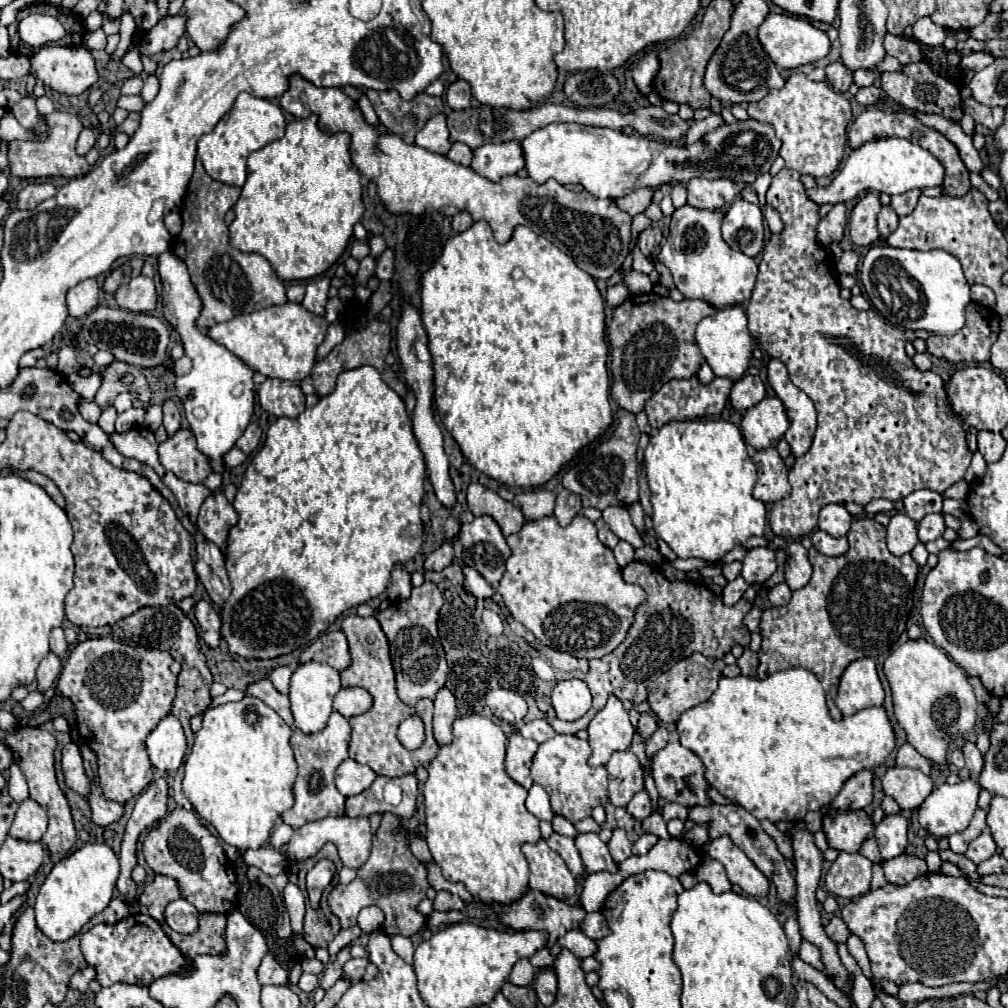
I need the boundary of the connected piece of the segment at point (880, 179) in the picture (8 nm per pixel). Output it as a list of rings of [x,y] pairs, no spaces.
[[[877,139],[867,145],[851,151],[849,161],[845,161],[841,173],[827,187],[807,189],[807,197],[817,205],[835,205],[841,201],[855,199],[863,191],[879,191],[887,195],[899,195],[909,189],[925,189],[925,187],[941,187],[945,177],[945,169],[927,149],[915,145],[907,139]]]

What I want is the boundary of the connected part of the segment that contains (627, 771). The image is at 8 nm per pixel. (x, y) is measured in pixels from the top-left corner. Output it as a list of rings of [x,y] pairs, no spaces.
[[[617,751],[605,765],[609,773],[609,801],[615,807],[625,807],[631,797],[643,791],[641,763],[631,751]]]

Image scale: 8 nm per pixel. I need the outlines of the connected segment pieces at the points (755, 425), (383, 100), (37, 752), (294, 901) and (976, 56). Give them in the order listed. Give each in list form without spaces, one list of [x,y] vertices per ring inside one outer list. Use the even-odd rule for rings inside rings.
[[[765,397],[745,413],[741,427],[745,441],[753,449],[761,451],[767,447],[777,447],[789,429],[789,417],[783,401],[779,397]]]
[[[367,89],[369,97],[379,121],[391,131],[403,137],[405,143],[413,143],[415,133],[423,129],[423,125],[437,113],[443,111],[441,97],[431,97],[425,93],[415,95],[411,101],[403,101],[397,91],[375,91]]]
[[[21,727],[15,733],[9,733],[9,737],[3,743],[13,749],[15,761],[19,761],[19,767],[21,767],[25,779],[27,779],[31,799],[37,801],[49,815],[49,829],[43,835],[41,843],[47,845],[47,849],[51,853],[67,853],[73,847],[77,835],[75,835],[75,827],[73,827],[73,819],[71,819],[67,799],[61,791],[61,787],[57,785],[57,777],[55,777],[55,767],[53,767],[53,763],[55,763],[53,753],[55,753],[55,745],[57,745],[55,737],[47,731],[43,731],[43,729]]]
[[[287,883],[287,887],[285,887],[285,907],[291,917],[293,933],[301,935],[303,933],[303,917],[305,917],[305,901],[303,901],[299,887],[293,883]]]
[[[969,53],[969,55],[961,57],[959,67],[961,67],[961,69],[971,69],[971,71],[981,71],[981,69],[985,69],[987,65],[991,65],[993,61],[995,61],[995,59],[993,59],[991,55],[987,55],[987,53]]]

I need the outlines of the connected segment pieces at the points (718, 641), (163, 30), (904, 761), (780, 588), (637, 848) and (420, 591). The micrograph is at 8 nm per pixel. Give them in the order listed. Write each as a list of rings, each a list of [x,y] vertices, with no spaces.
[[[631,561],[627,567],[623,567],[623,579],[627,583],[641,585],[649,597],[637,609],[635,623],[629,629],[625,641],[613,653],[589,661],[589,673],[585,677],[585,683],[591,689],[593,707],[587,711],[585,717],[573,723],[565,723],[561,719],[547,719],[547,723],[555,729],[555,733],[575,735],[577,731],[587,729],[589,721],[595,717],[595,713],[599,713],[605,707],[611,695],[615,695],[621,701],[629,699],[635,705],[645,701],[647,683],[659,677],[661,673],[669,671],[677,661],[693,653],[703,653],[709,661],[715,661],[723,643],[725,643],[725,653],[731,651],[733,643],[735,645],[743,643],[743,647],[749,645],[751,633],[743,625],[743,637],[741,637],[741,621],[751,611],[751,601],[741,599],[737,605],[725,609],[721,597],[715,595],[705,585],[691,583],[691,581],[669,581],[655,567],[639,561]]]
[[[175,15],[175,17],[163,17],[149,33],[147,33],[147,43],[145,45],[133,45],[139,53],[147,53],[147,55],[157,55],[163,51],[169,51],[173,47],[177,47],[179,39],[185,35],[185,23],[187,17]]]
[[[903,743],[897,751],[897,765],[899,767],[911,767],[911,769],[919,769],[923,771],[925,775],[931,775],[931,763],[921,755],[917,753],[917,749],[909,743]]]
[[[781,583],[781,585],[775,585],[773,589],[769,589],[771,605],[787,605],[789,599],[791,599],[791,589],[787,583]]]
[[[642,836],[633,845],[633,855],[643,855],[659,840],[657,836]]]
[[[425,581],[421,587],[415,587],[411,597],[401,603],[393,603],[385,611],[375,611],[379,623],[389,639],[391,661],[395,669],[395,685],[397,695],[403,703],[415,705],[419,699],[433,699],[435,693],[445,687],[445,679],[449,673],[445,651],[441,647],[441,639],[437,633],[437,617],[443,605],[443,595],[437,585]]]

